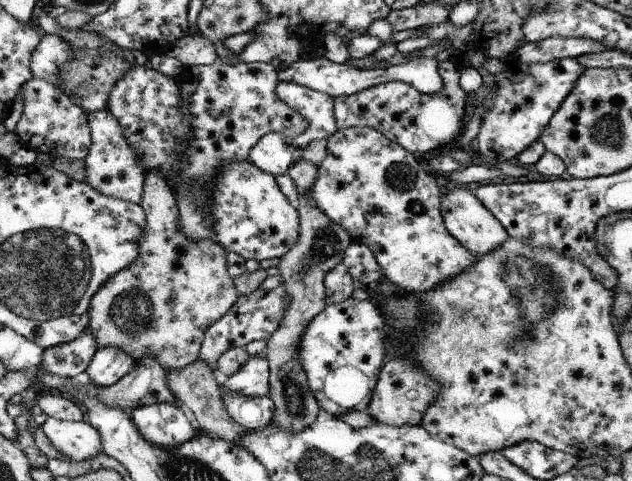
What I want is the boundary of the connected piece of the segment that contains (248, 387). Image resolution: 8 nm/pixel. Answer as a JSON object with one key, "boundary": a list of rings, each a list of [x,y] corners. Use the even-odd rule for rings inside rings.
{"boundary":[[[251,357],[246,365],[222,385],[225,391],[246,397],[266,397],[270,391],[269,363],[266,358]]]}

